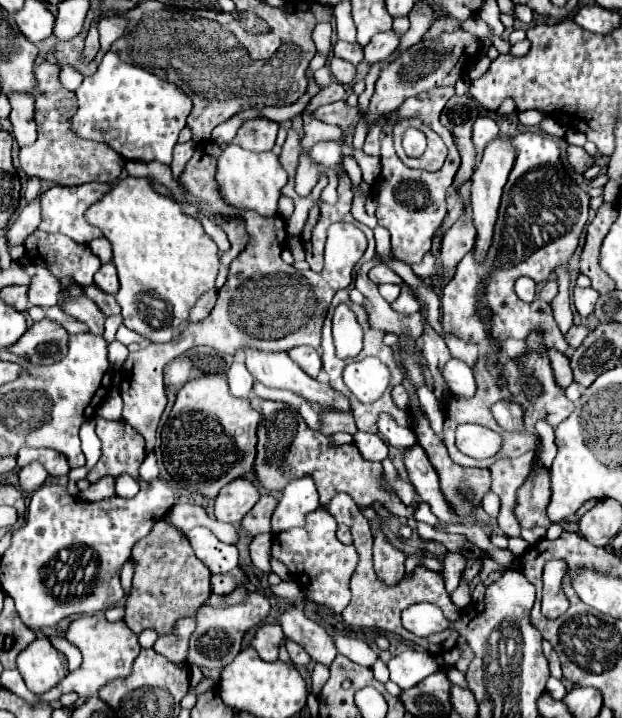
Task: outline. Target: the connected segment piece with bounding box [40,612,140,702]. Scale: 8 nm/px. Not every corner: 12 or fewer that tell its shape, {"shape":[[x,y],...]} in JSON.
{"shape":[[104,612],[76,618],[66,640],[84,660],[40,696],[98,696],[132,672],[138,636]]}

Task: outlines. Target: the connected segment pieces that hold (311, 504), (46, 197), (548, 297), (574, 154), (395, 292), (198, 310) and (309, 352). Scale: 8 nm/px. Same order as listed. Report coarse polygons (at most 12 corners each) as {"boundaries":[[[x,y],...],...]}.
{"boundaries":[[[312,476],[292,480],[272,514],[272,530],[304,524],[320,508]],[[108,184],[52,186],[42,194],[44,232],[88,244],[100,230],[84,220]],[[548,280],[540,290],[540,300],[552,302],[558,294],[558,282]],[[568,146],[568,162],[578,174],[594,164],[584,148]],[[380,284],[380,294],[388,304],[400,296],[400,286]],[[208,290],[194,304],[188,322],[204,320],[216,302],[216,290]],[[292,348],[288,356],[312,378],[322,370],[318,350]]]}

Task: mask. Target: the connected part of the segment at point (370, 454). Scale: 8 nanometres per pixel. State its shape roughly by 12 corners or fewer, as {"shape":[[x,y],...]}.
{"shape":[[354,434],[354,444],[368,462],[388,458],[388,446],[378,434]]}

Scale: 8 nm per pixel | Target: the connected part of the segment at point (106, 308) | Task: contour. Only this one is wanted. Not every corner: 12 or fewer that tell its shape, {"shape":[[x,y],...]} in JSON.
{"shape":[[94,284],[84,294],[104,312],[120,314],[112,294],[100,292]]}

